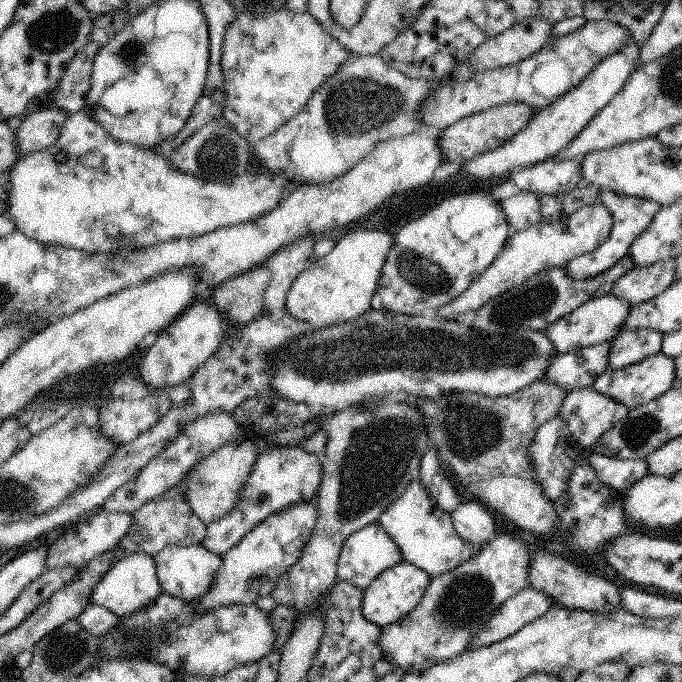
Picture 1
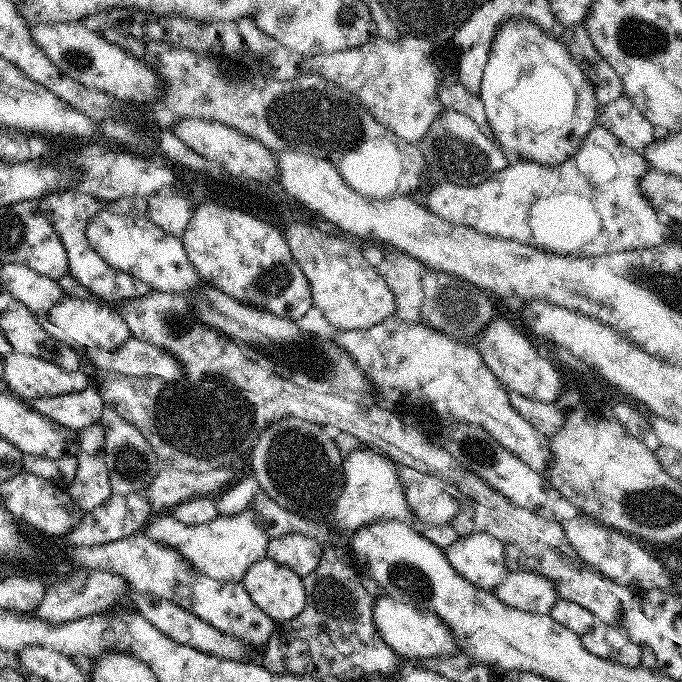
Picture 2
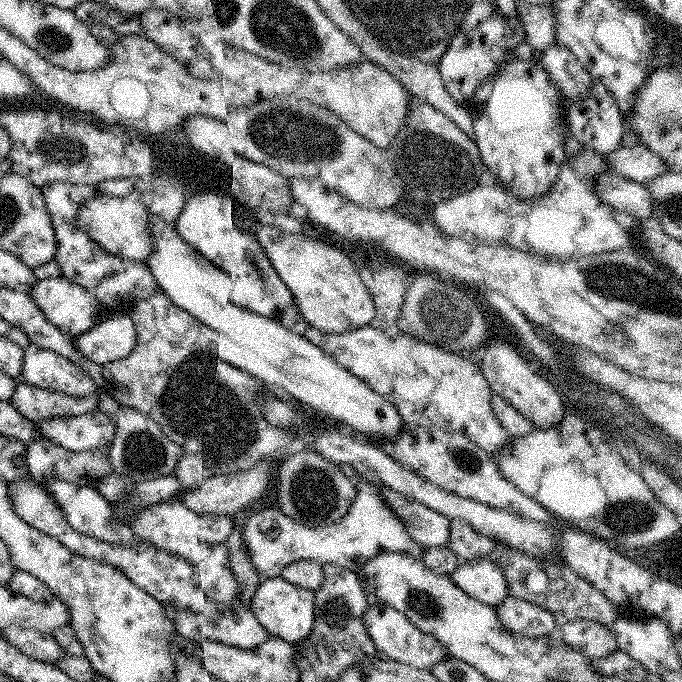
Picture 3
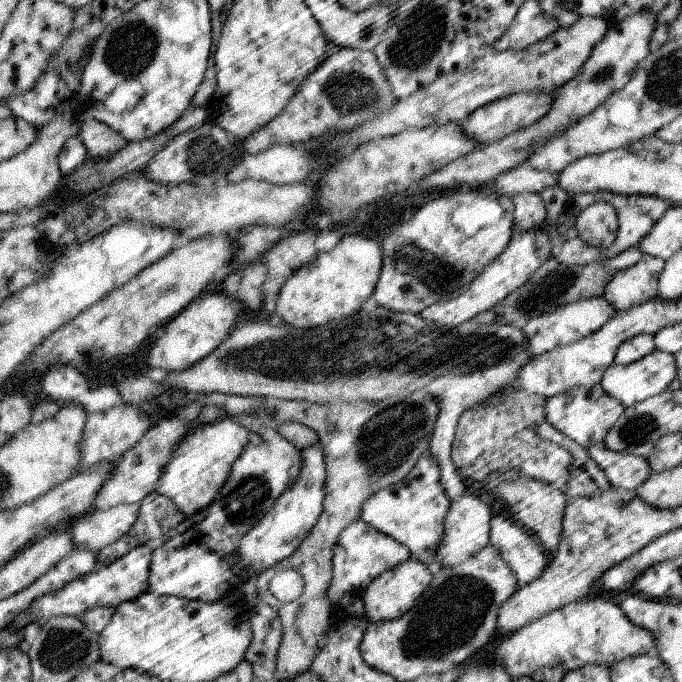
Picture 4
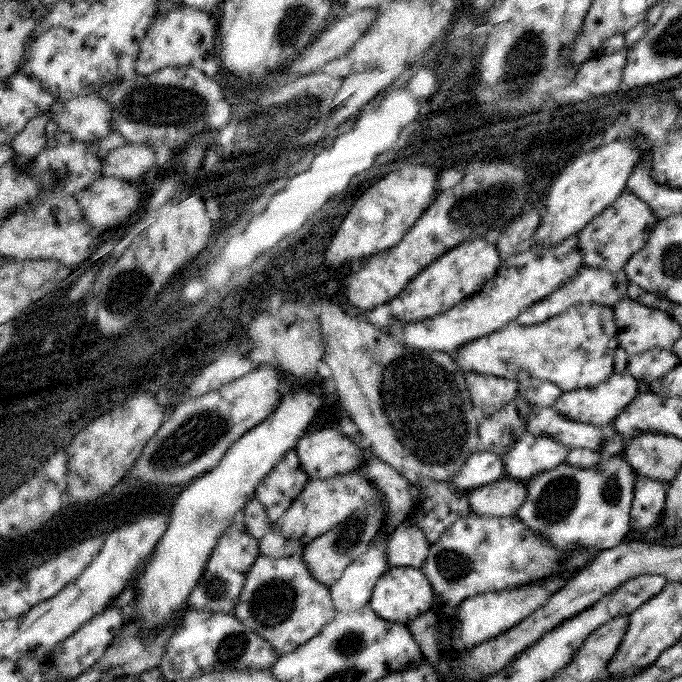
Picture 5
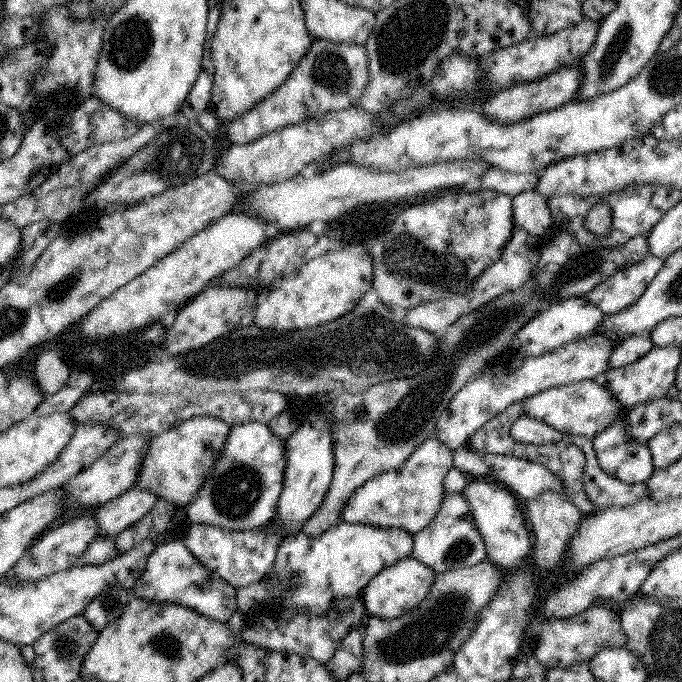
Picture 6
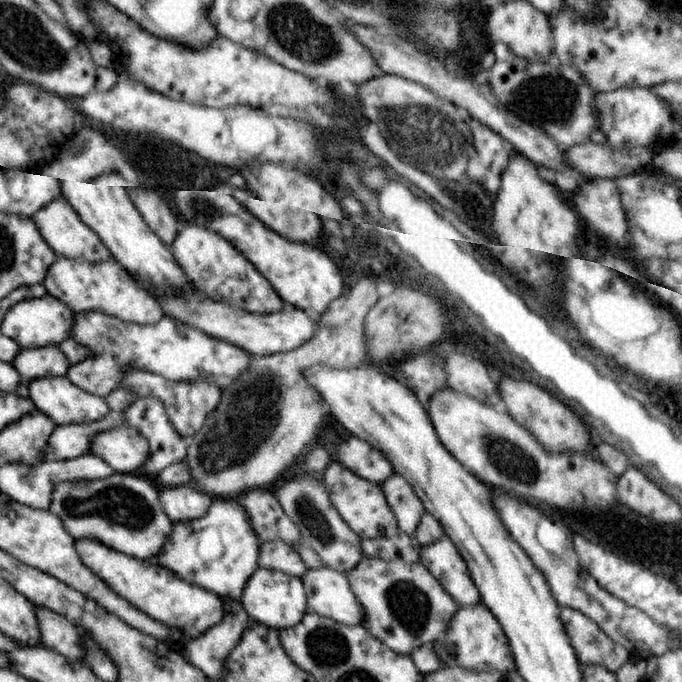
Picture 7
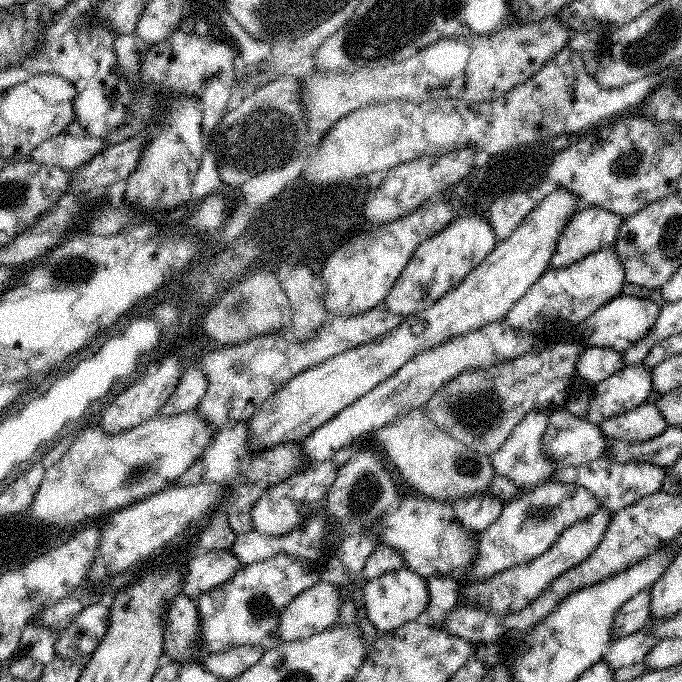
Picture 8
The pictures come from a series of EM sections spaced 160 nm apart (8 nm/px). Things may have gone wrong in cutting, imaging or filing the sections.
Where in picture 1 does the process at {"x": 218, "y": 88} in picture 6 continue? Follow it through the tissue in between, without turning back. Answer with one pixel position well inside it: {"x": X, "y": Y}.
{"x": 272, "y": 67}

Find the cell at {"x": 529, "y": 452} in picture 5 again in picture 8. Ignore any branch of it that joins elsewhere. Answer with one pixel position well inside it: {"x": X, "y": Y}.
{"x": 570, "y": 441}

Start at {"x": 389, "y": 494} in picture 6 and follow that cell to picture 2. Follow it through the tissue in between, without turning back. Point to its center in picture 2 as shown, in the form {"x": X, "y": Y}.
{"x": 223, "y": 549}

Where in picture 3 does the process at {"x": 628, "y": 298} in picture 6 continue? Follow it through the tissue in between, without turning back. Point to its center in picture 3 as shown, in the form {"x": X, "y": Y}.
{"x": 8, "y": 273}

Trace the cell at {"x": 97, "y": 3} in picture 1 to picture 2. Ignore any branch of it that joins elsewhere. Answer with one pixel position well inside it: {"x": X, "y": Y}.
{"x": 568, "y": 8}

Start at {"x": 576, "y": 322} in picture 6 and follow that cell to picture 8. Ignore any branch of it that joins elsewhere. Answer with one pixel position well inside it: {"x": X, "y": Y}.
{"x": 624, "y": 321}

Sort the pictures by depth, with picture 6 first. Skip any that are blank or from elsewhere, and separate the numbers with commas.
6, 4, 1, 2, 3, 8, 7, 5

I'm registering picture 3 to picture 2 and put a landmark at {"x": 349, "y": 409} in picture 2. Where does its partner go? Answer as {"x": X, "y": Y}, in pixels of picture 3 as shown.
{"x": 338, "y": 417}

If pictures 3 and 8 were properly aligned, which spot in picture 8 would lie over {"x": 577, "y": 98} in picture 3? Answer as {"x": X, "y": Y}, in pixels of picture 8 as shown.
{"x": 104, "y": 85}

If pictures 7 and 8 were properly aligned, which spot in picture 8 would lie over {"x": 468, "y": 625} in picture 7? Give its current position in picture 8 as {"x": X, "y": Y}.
{"x": 199, "y": 629}

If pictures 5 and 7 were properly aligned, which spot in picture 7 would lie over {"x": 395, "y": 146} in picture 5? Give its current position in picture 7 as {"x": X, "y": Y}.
{"x": 311, "y": 156}

